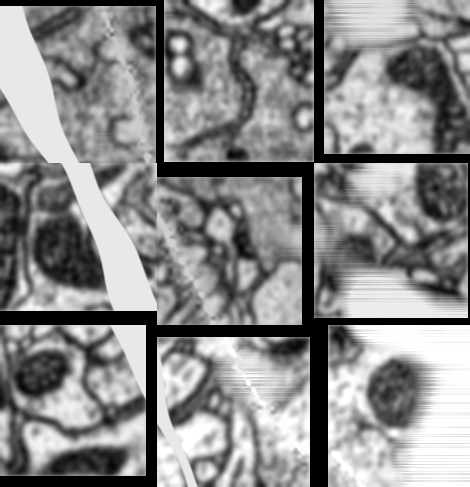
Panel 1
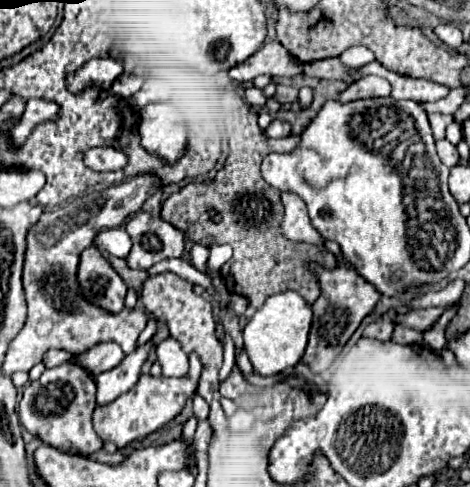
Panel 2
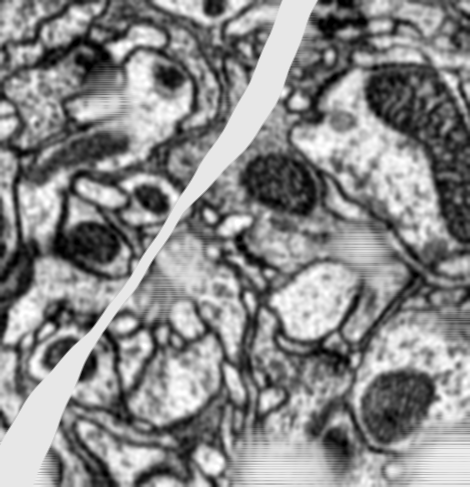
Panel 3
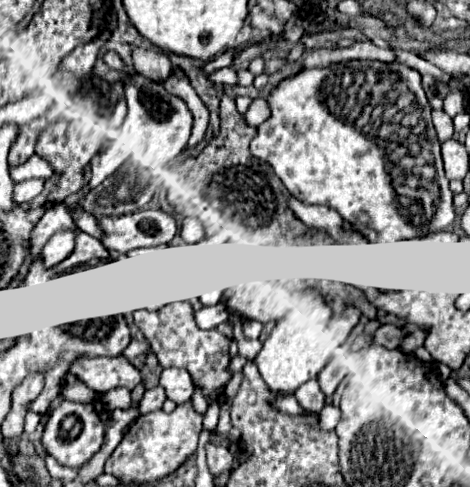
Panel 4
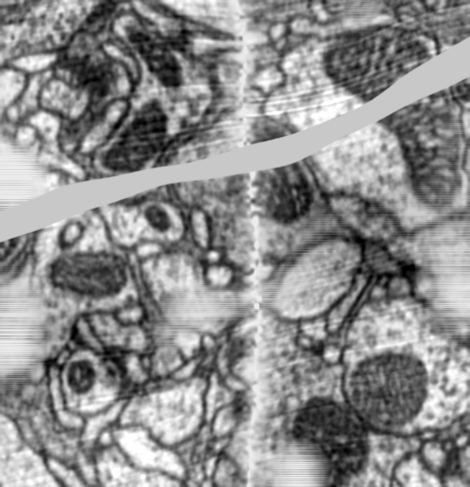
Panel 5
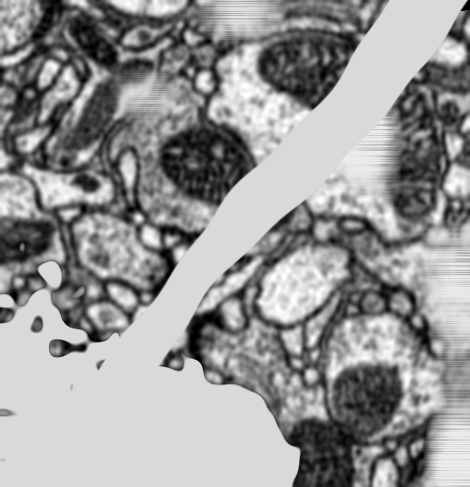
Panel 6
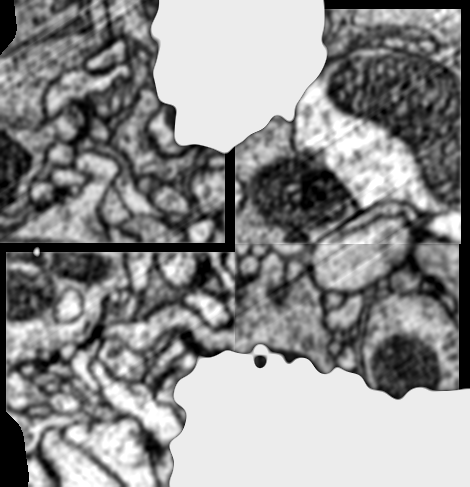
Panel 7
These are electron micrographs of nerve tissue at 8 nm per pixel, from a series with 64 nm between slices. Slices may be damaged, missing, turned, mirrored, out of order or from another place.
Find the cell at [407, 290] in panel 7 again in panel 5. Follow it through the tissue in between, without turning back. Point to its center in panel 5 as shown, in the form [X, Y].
[399, 286]

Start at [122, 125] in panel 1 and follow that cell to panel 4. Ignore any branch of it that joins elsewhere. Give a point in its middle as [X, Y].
[109, 160]

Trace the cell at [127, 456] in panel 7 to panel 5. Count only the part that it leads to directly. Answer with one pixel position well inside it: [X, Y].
[88, 469]

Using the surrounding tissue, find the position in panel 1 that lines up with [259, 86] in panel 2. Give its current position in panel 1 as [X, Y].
[285, 34]

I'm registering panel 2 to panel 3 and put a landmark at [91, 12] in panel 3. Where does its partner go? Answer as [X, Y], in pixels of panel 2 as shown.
[113, 66]

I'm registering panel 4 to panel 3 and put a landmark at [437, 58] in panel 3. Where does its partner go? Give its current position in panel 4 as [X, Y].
[396, 54]

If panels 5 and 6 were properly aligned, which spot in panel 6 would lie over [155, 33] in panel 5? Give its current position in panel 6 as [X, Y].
[106, 36]

